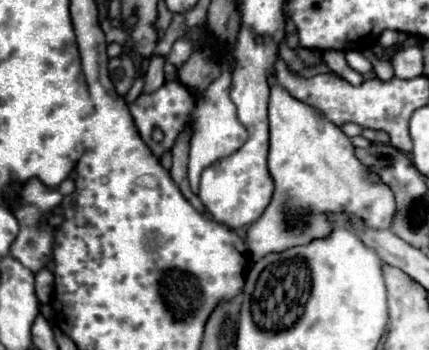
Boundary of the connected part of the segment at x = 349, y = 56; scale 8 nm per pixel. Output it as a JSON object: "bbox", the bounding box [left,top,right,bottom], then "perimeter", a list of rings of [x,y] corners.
{"bbox":[346,50,372,74],"perimeter":[[[348,50],[346,52],[346,60],[348,60],[348,66],[360,74],[370,74],[372,72],[372,64],[370,60],[362,54],[362,52],[356,52],[356,50]]]}

